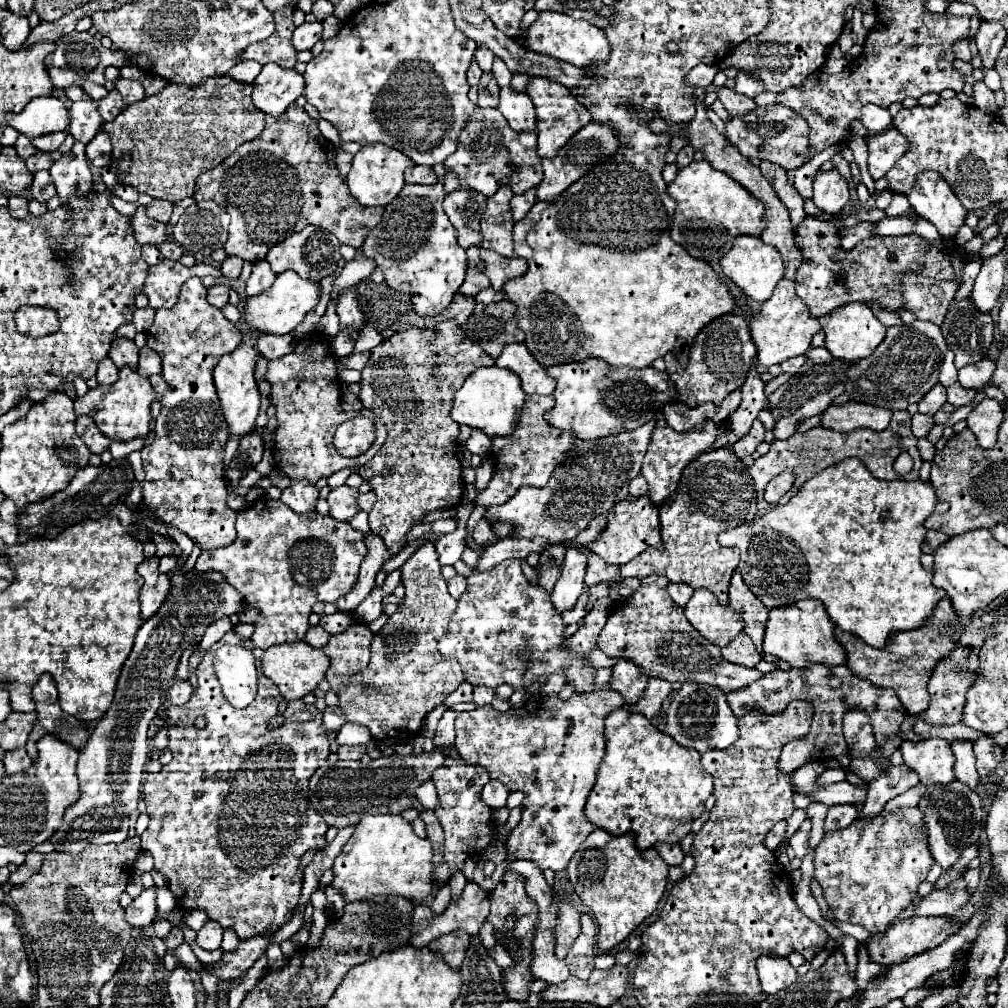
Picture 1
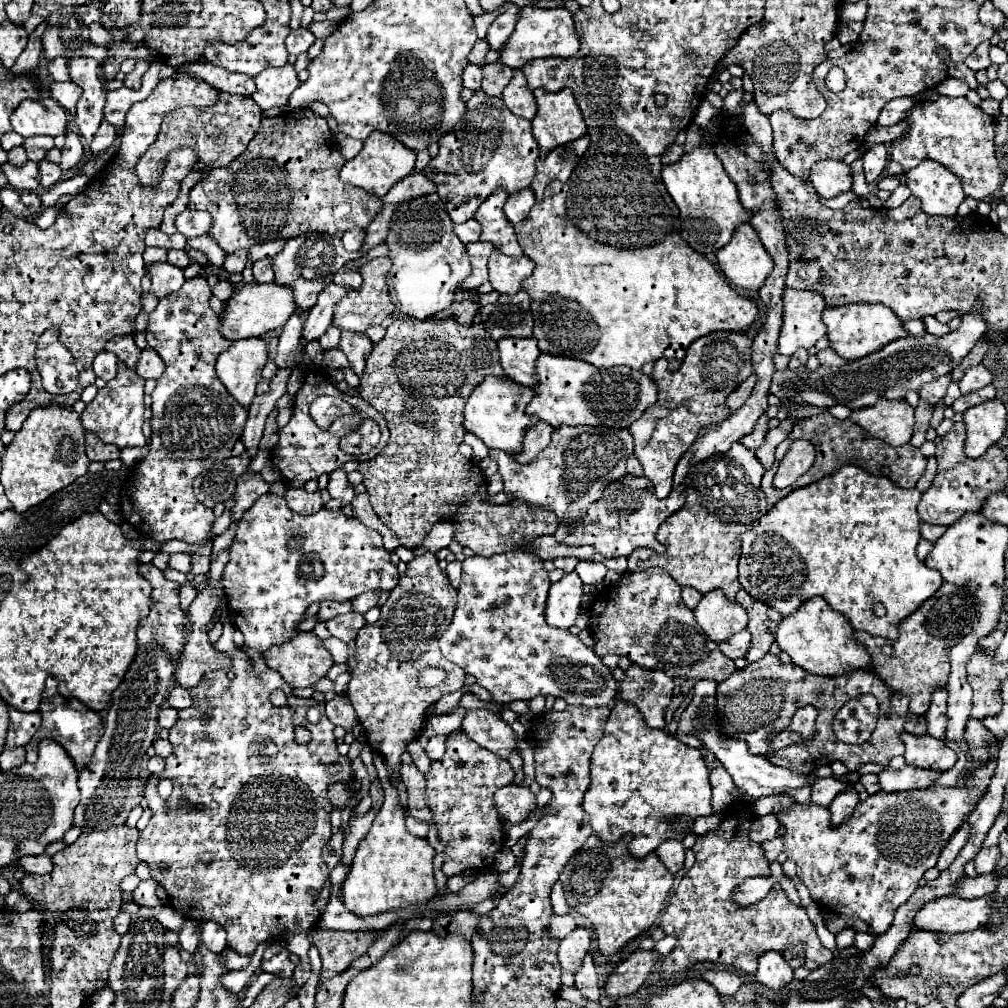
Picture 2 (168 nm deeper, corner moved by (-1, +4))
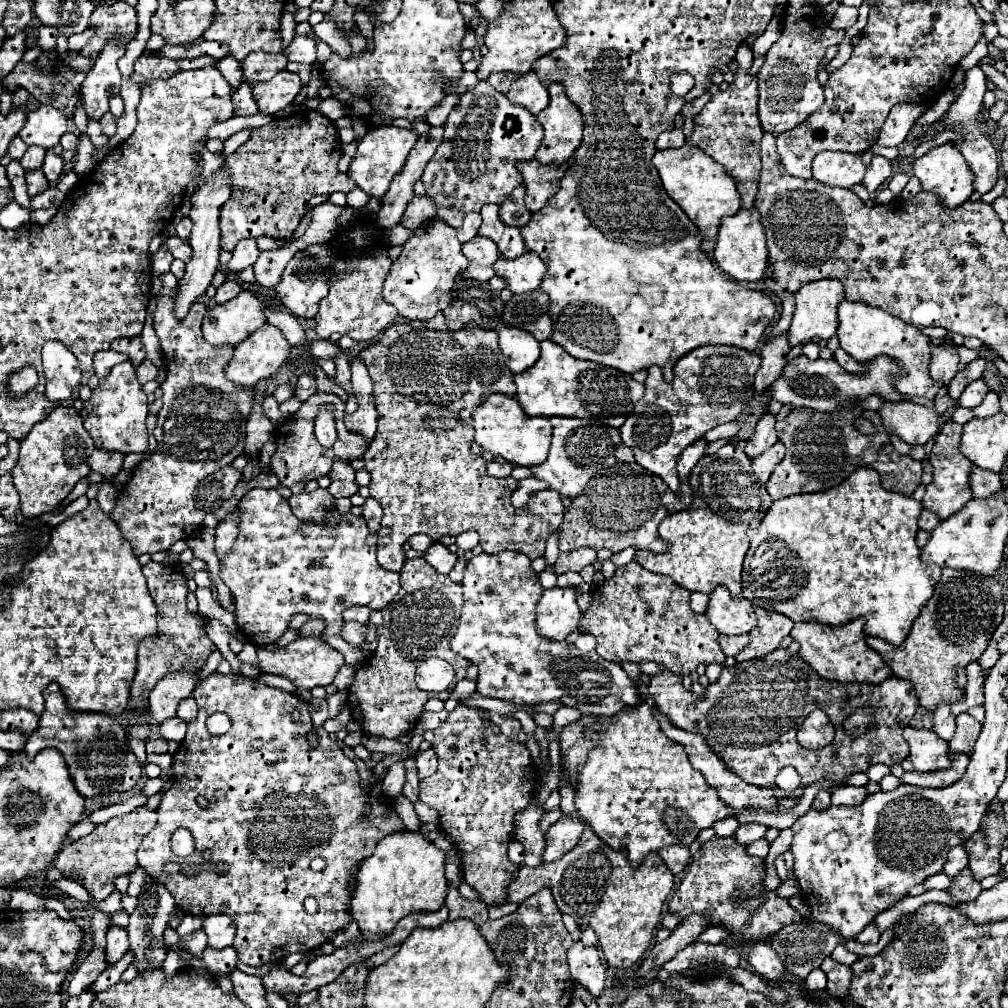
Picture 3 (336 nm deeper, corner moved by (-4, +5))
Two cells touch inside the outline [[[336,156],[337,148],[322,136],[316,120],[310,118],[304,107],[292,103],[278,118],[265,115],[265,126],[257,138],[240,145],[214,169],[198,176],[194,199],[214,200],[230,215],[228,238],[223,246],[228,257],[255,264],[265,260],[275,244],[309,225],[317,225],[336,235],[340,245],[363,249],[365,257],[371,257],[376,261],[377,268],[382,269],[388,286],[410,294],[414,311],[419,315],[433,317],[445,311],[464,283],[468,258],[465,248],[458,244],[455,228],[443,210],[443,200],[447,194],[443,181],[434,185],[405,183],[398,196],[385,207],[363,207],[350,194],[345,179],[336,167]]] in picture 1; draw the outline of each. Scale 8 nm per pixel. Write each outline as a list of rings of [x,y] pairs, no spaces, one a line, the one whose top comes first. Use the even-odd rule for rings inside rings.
[[[292,103],[278,118],[265,115],[265,126],[257,138],[240,145],[230,156],[214,166],[214,169],[198,176],[194,199],[214,200],[230,215],[228,238],[223,246],[228,257],[237,257],[255,264],[265,260],[268,251],[275,244],[301,232],[309,225],[317,225],[336,235],[340,245],[361,249],[362,241],[382,221],[385,207],[363,207],[350,194],[345,179],[336,167],[336,156],[337,148],[322,136],[316,120],[310,118],[304,107]]]
[[[442,180],[434,185],[405,183],[398,196],[385,206],[382,221],[362,241],[361,249],[364,250],[365,257],[376,261],[388,286],[410,294],[414,311],[422,317],[433,317],[445,311],[464,283],[468,258],[465,248],[458,244],[455,228],[443,210],[446,194]]]

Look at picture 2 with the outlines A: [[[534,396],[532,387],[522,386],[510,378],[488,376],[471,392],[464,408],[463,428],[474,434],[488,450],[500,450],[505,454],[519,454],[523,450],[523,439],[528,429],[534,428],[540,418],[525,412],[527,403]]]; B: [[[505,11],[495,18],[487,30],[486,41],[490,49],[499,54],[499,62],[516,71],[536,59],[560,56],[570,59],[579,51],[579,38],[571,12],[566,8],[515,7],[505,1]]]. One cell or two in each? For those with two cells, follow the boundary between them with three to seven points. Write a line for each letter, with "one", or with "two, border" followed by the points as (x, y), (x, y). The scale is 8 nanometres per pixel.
A: one
B: two, border (520, 9), (514, 28), (496, 51)

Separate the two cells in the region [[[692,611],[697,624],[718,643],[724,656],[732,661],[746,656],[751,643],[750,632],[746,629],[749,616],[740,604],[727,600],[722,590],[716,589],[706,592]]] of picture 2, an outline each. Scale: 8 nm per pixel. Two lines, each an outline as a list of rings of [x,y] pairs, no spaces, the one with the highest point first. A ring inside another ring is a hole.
[[[721,589],[706,592],[692,611],[697,624],[715,643],[724,642],[746,629],[749,622],[745,609],[737,602],[727,600]]]
[[[747,629],[740,630],[728,640],[718,643],[719,650],[724,656],[734,661],[736,658],[744,658],[749,650],[751,635]]]

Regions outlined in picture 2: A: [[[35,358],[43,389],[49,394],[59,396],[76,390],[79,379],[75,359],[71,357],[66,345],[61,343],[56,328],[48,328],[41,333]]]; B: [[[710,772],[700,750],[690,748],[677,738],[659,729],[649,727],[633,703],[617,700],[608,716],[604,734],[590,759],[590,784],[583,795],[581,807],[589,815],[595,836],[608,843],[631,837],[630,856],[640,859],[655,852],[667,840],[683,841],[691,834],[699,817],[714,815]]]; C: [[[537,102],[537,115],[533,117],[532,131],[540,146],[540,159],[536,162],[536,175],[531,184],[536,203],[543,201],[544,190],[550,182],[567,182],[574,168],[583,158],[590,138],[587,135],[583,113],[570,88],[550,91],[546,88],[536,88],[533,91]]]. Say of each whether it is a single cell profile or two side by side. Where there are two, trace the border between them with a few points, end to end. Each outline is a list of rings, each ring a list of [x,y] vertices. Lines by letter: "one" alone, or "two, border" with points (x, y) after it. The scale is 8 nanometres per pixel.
A: one
B: one
C: two, border (586, 135), (562, 143), (540, 157)

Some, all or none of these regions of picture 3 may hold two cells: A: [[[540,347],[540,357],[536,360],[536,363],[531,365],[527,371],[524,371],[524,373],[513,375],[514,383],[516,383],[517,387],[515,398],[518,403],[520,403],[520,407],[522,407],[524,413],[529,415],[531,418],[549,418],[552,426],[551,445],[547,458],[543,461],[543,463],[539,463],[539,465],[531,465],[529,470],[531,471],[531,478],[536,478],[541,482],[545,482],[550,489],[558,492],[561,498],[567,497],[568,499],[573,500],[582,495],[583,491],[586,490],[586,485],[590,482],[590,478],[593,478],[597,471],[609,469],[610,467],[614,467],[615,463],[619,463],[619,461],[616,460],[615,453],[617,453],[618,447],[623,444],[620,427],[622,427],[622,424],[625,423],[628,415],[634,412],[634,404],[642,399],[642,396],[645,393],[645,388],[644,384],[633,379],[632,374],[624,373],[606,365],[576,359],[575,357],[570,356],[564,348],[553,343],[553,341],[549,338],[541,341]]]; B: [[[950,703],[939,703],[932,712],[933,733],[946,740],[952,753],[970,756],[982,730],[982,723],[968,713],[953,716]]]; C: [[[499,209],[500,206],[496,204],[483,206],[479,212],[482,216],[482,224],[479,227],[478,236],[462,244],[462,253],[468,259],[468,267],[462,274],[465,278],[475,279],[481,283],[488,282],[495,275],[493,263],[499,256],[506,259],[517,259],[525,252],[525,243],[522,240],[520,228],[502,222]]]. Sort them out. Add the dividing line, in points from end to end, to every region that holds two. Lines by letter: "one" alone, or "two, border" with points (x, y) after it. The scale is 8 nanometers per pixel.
A: two, border (548, 417), (559, 415), (585, 418), (619, 428)
B: two, border (955, 716), (956, 726), (949, 742)
C: two, border (478, 236), (486, 236), (492, 240), (497, 247), (499, 255)

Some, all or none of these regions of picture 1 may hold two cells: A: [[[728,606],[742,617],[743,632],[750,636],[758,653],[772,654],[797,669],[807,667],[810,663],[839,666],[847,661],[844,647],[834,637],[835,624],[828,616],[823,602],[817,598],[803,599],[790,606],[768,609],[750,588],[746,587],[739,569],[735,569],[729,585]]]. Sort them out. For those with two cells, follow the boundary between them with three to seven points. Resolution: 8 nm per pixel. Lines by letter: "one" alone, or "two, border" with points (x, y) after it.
A: two, border (769, 609), (761, 643), (761, 650), (763, 652)

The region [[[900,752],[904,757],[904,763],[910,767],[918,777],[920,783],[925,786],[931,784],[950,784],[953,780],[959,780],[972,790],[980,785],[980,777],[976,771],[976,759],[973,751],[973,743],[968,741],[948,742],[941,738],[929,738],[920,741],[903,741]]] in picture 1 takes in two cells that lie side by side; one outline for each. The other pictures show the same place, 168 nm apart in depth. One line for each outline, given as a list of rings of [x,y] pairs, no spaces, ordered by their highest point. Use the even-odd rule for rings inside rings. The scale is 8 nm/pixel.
[[[941,738],[920,741],[903,741],[900,752],[904,763],[910,767],[925,786],[950,784],[955,780],[953,766],[955,756],[951,752],[951,742]]]
[[[955,741],[951,743],[951,752],[955,756],[953,766],[955,780],[959,780],[972,790],[980,785],[980,777],[976,771],[976,759],[973,743],[968,741]]]

